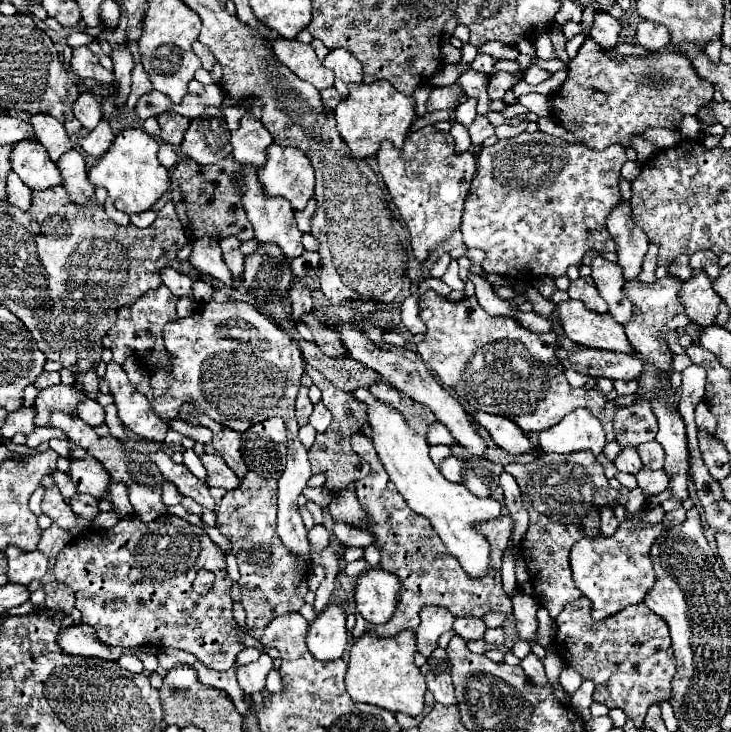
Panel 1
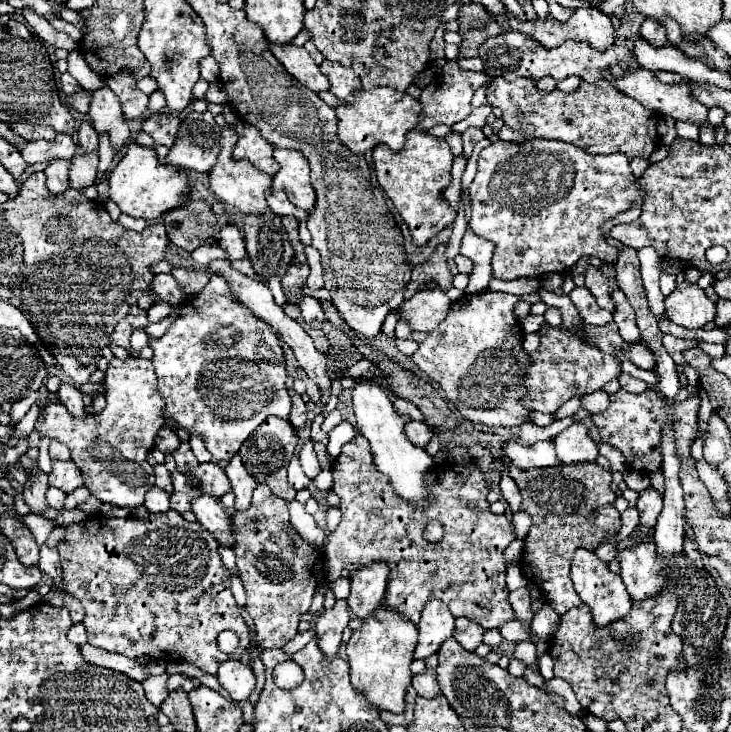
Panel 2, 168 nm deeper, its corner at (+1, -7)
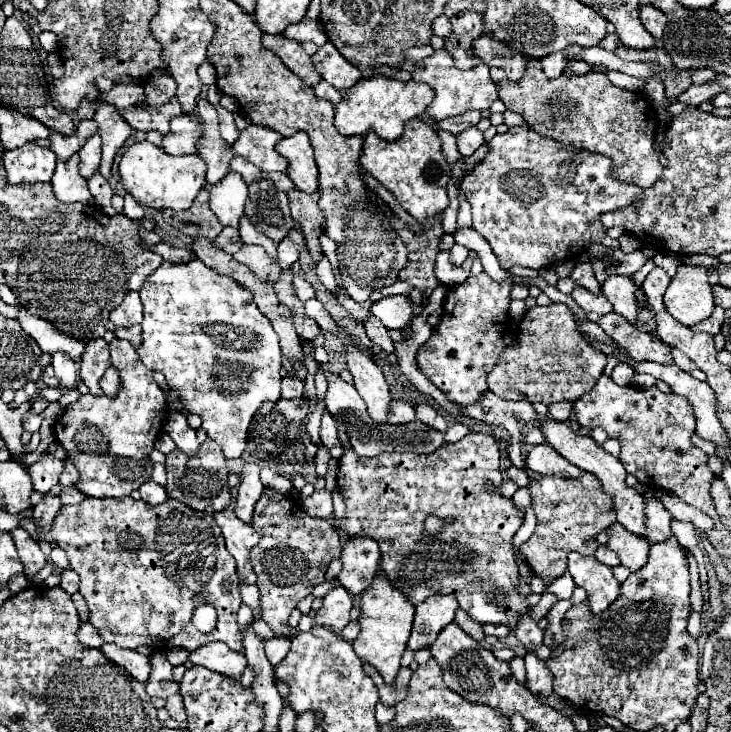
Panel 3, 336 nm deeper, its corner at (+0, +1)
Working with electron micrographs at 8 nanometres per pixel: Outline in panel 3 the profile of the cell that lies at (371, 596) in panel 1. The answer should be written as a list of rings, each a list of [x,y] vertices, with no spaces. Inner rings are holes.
[[[351,536],[341,546],[339,560],[343,562],[343,568],[337,580],[343,588],[347,588],[355,596],[355,594],[363,594],[371,586],[375,572],[379,570],[381,552],[373,538]]]

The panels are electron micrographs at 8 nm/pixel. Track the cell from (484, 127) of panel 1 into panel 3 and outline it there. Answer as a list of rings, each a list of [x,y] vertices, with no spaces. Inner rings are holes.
[[[471,126],[471,128],[467,128],[465,132],[461,132],[457,136],[457,150],[463,158],[469,158],[483,142],[485,142],[483,134],[475,126]]]

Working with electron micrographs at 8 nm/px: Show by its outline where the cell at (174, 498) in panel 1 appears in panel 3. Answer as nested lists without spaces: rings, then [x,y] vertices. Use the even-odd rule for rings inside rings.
[[[147,480],[147,482],[139,488],[139,494],[141,494],[141,500],[145,500],[145,502],[151,504],[151,506],[163,504],[163,502],[167,500],[167,494],[165,494],[163,486],[155,484],[153,480]]]

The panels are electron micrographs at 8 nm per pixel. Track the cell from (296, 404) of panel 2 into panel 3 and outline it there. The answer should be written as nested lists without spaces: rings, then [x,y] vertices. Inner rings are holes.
[[[289,374],[283,378],[281,388],[283,388],[283,398],[299,398],[303,394],[303,380]]]

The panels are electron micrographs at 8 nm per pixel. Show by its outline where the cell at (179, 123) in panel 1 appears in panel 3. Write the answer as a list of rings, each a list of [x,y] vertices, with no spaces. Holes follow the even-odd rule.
[[[173,96],[167,104],[159,106],[159,108],[151,108],[151,106],[131,106],[131,108],[119,108],[119,114],[123,116],[123,120],[133,128],[133,130],[157,130],[161,134],[169,132],[169,120],[173,116],[181,114],[181,104],[177,100],[177,96]]]

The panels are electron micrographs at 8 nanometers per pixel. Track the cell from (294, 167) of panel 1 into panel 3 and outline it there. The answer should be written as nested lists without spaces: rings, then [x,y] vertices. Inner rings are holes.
[[[297,132],[289,138],[283,138],[277,144],[277,152],[289,160],[287,176],[293,180],[295,188],[303,190],[305,194],[313,194],[317,190],[319,176],[309,136],[305,132]]]

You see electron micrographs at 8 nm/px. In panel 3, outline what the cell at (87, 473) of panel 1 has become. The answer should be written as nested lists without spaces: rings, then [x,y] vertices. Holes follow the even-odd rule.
[[[43,454],[33,466],[27,468],[27,474],[33,480],[33,490],[47,494],[55,484],[59,484],[59,474],[63,470],[63,460],[53,454]]]

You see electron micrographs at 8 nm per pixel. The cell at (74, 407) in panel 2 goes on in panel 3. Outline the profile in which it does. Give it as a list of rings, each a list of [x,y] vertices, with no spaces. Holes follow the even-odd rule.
[[[55,352],[53,354],[53,368],[55,368],[55,376],[61,380],[61,386],[65,390],[73,388],[77,382],[77,368],[75,368],[75,360],[71,356],[67,356],[65,352]]]

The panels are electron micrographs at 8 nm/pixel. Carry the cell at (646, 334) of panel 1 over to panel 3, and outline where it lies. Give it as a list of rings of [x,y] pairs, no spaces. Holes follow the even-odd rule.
[[[613,274],[613,276],[609,276],[603,282],[601,290],[607,296],[607,300],[613,304],[613,312],[621,314],[631,324],[636,323],[637,305],[636,297],[634,296],[637,291],[637,286],[629,277]]]

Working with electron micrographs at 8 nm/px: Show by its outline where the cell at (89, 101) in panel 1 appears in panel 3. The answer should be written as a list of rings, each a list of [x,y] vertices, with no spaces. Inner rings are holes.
[[[99,134],[91,136],[85,142],[85,146],[79,152],[79,158],[81,158],[79,174],[89,180],[95,174],[95,170],[99,168],[99,162],[101,162],[101,136]]]

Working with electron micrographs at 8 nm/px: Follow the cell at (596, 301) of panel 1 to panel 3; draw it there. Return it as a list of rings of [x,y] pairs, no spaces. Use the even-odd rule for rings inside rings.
[[[575,286],[575,290],[573,290],[571,296],[573,296],[573,300],[585,310],[587,320],[591,320],[591,322],[597,322],[603,314],[607,314],[607,312],[613,310],[611,304],[607,302],[607,298],[605,298],[603,294],[595,296],[595,294],[587,292],[585,288],[579,288],[579,286]]]

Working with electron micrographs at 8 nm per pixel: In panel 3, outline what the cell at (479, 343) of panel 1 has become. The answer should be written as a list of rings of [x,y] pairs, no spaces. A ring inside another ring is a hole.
[[[485,272],[471,276],[459,286],[449,288],[441,322],[417,352],[419,368],[451,402],[459,406],[473,404],[487,390],[487,372],[493,370],[497,358],[501,356],[501,350],[505,348],[503,332],[505,322],[509,322],[507,310],[511,288],[511,280],[499,284]]]

